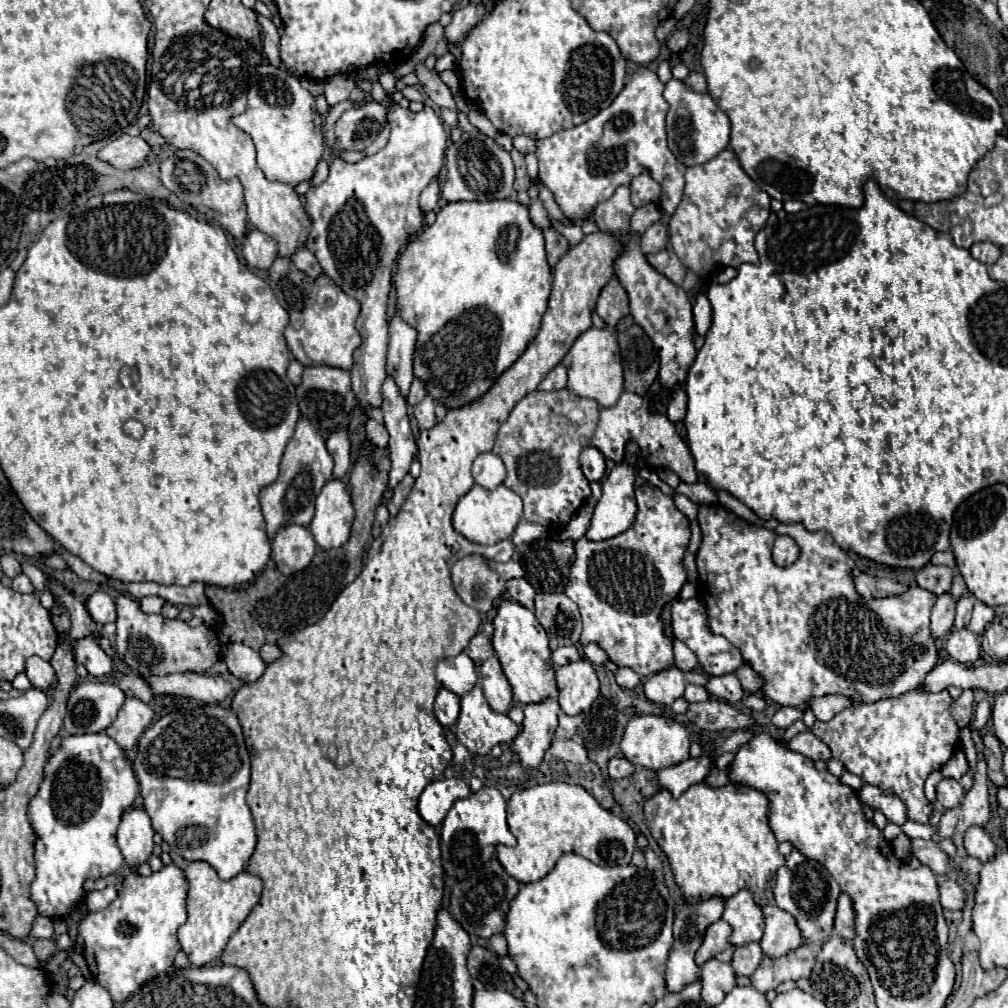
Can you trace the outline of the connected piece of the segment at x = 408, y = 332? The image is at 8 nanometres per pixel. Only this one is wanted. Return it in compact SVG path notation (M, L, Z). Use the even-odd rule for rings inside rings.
M399 313L389 323L389 351L387 351L387 375L395 379L399 393L407 397L413 381L413 349L417 331L407 325Z

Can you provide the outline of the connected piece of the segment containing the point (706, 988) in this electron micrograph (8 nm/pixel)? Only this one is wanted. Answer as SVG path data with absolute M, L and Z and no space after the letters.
M709 959L705 965L701 965L699 979L701 979L701 997L711 1007L719 1005L725 993L729 993L729 989L735 987L733 967L717 959Z

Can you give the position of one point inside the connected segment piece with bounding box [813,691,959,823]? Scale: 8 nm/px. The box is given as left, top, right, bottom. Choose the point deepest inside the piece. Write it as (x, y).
(895, 744)

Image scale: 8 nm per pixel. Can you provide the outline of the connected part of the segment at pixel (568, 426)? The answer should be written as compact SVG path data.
M569 389L551 393L531 391L515 405L497 433L493 453L499 455L507 467L507 479L503 485L523 499L525 521L543 527L565 525L591 497L589 481L579 465L579 453L591 443L597 421L597 401L583 399Z

